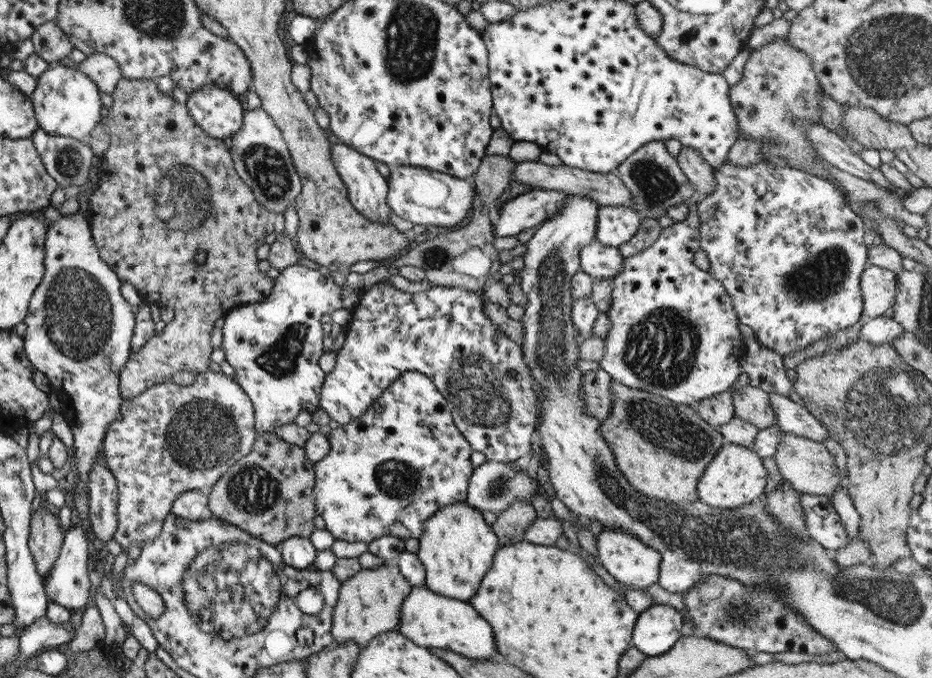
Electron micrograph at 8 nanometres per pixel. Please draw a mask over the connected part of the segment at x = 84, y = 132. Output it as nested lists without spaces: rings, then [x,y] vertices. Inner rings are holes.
[[[49,64],[36,78],[34,91],[28,95],[36,124],[51,136],[65,136],[87,145],[89,134],[99,121],[102,104],[95,83],[78,69]]]

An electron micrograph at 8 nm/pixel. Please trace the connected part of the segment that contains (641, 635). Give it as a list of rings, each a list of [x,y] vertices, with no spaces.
[[[653,604],[638,614],[631,632],[631,642],[647,657],[667,652],[681,637],[681,612],[665,604]]]

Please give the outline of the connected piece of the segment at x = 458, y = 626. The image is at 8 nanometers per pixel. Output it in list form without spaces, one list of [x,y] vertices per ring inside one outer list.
[[[424,586],[411,587],[406,600],[401,603],[401,612],[394,630],[399,631],[417,646],[439,647],[471,660],[490,660],[499,657],[489,624],[468,602],[438,596]]]

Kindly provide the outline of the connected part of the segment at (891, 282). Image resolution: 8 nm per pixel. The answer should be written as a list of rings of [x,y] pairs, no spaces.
[[[866,265],[861,273],[859,286],[862,317],[870,319],[888,314],[897,291],[896,273],[875,265]]]

